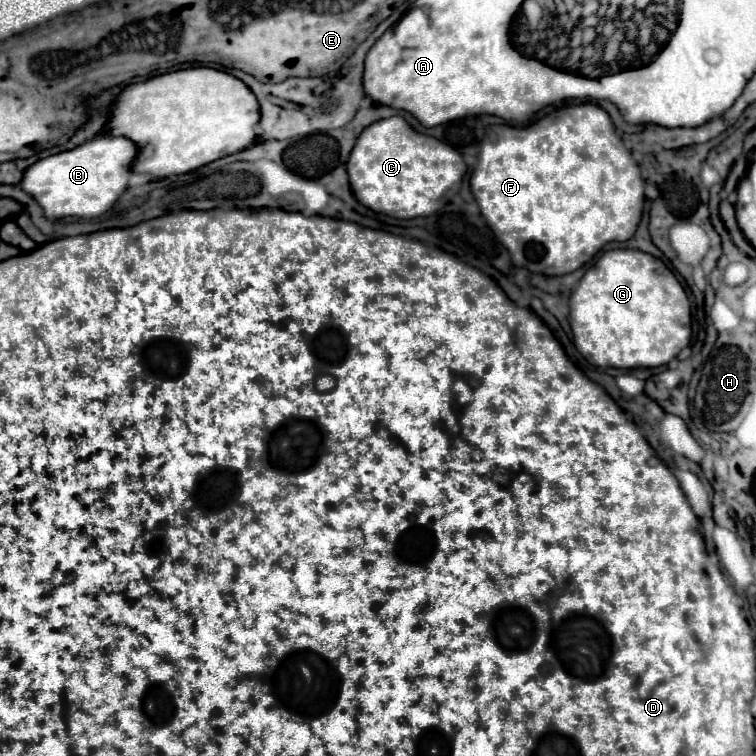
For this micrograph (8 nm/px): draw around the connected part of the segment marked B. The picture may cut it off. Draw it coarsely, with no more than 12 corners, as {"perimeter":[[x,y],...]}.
{"perimeter":[[101,134],[35,162],[19,186],[47,218],[97,218],[139,146]]}

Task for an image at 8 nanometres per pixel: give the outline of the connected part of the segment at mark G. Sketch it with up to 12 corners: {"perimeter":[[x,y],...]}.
{"perimeter":[[605,252],[571,296],[601,368],[669,364],[689,298],[655,256]]}

